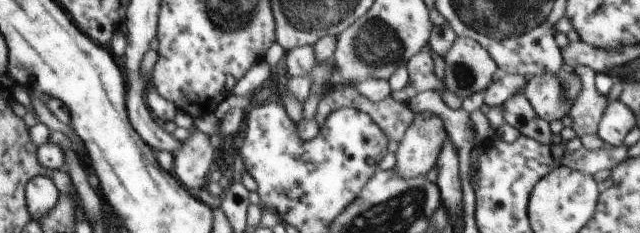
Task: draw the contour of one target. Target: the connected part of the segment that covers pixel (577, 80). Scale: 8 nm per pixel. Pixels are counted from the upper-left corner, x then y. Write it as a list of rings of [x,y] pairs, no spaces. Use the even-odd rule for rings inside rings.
[[[574,71],[565,74],[535,75],[524,86],[522,93],[534,111],[548,123],[568,115],[581,92],[581,77]]]

